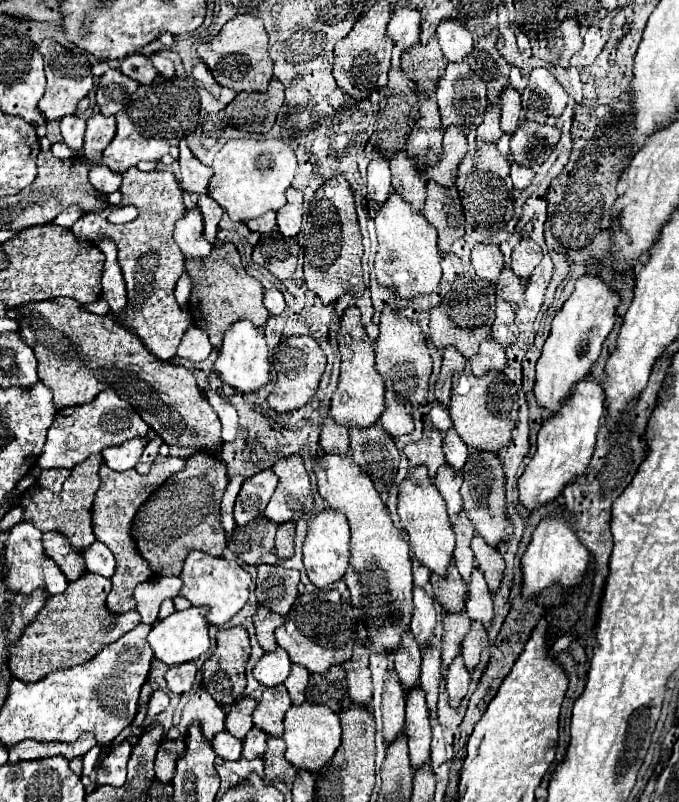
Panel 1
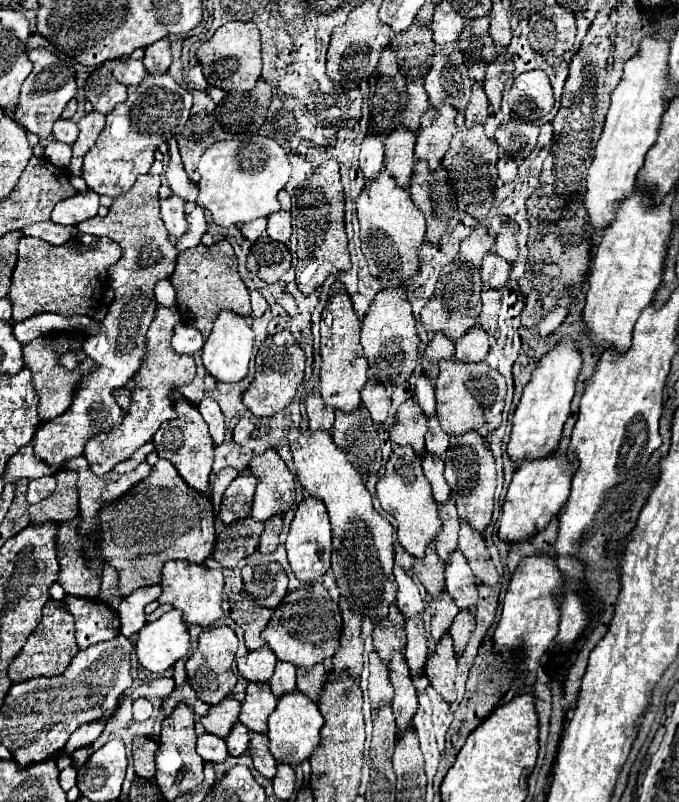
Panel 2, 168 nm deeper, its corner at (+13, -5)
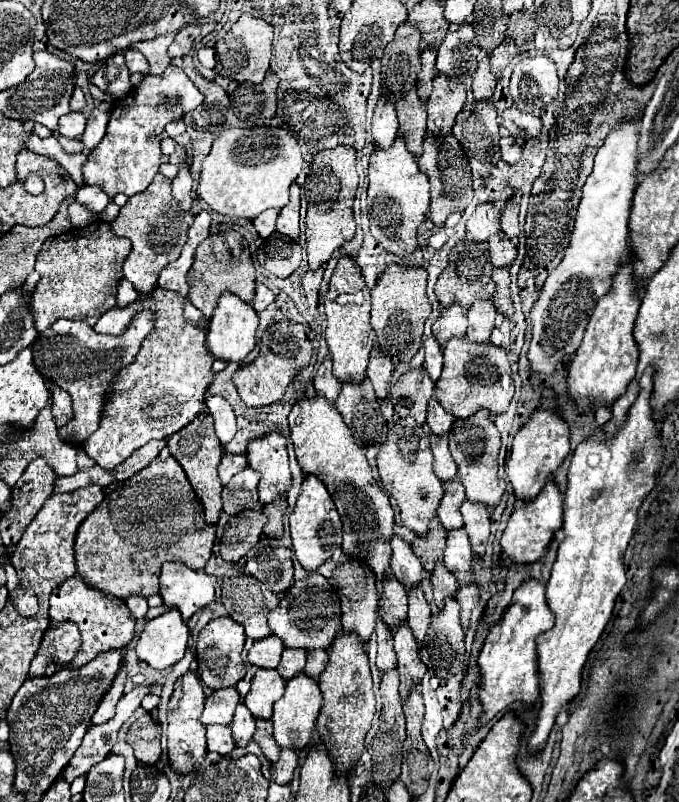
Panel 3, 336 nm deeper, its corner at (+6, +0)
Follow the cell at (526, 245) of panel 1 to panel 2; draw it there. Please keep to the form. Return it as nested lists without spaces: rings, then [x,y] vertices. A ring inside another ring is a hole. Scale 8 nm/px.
[[[507,223],[505,231],[507,233],[503,237],[497,237],[497,241],[495,241],[495,253],[499,257],[503,257],[505,261],[515,263],[515,259],[517,259],[517,237],[515,237],[515,229],[513,229],[511,223]]]

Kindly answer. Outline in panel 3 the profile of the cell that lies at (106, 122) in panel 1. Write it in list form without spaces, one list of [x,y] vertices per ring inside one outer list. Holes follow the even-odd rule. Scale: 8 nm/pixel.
[[[102,102],[94,108],[94,112],[90,114],[88,118],[88,124],[86,124],[86,130],[82,134],[82,144],[86,148],[96,148],[100,144],[100,140],[104,138],[104,132],[106,132],[106,126],[108,126],[108,120],[110,120],[110,112],[112,112],[112,104],[108,102]]]

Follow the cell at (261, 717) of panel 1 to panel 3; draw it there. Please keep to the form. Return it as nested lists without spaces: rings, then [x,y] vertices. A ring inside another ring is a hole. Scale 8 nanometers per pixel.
[[[258,670],[252,678],[252,688],[244,698],[244,704],[256,718],[270,718],[272,704],[284,694],[284,680],[276,670]]]

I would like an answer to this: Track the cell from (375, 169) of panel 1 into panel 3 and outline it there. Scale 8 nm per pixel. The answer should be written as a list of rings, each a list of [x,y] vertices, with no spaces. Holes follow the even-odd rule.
[[[380,98],[376,104],[374,120],[372,120],[372,136],[378,148],[390,148],[396,134],[398,134],[396,106],[388,98]]]

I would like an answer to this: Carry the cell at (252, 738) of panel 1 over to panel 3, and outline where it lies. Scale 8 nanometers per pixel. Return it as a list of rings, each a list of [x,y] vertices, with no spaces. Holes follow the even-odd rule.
[[[244,702],[238,704],[230,728],[232,728],[232,736],[234,736],[236,746],[240,746],[240,748],[248,746],[248,742],[252,740],[252,734],[254,734],[254,716],[252,716],[252,712],[244,706]]]

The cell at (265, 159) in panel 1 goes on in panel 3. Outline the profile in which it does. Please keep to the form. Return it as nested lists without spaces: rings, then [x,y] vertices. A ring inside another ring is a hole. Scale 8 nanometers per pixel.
[[[230,128],[214,140],[204,160],[196,194],[218,214],[254,220],[268,208],[280,210],[288,204],[288,188],[300,174],[302,164],[300,146],[284,128]]]

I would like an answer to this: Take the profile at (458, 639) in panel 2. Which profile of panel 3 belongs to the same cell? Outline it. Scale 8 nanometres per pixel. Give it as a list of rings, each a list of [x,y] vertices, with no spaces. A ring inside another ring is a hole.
[[[470,582],[470,584],[458,584],[456,600],[460,602],[460,620],[462,620],[462,626],[468,628],[468,624],[470,624],[470,612],[472,612],[472,608],[480,600],[478,586],[474,582]]]

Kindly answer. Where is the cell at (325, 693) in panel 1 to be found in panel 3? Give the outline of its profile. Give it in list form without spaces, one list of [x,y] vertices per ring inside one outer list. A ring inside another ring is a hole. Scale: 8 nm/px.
[[[322,648],[310,650],[310,652],[308,652],[308,660],[306,660],[304,672],[306,672],[310,678],[318,680],[318,676],[322,674],[322,670],[324,670],[324,666],[326,666],[326,660],[328,660],[326,650],[322,650]]]

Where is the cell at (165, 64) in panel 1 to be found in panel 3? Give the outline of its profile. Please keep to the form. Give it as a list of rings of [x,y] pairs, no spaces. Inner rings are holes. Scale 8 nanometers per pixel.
[[[188,24],[180,30],[180,34],[176,36],[176,40],[170,44],[170,56],[180,60],[182,56],[186,56],[192,50],[194,40],[200,36],[200,26],[198,24]]]

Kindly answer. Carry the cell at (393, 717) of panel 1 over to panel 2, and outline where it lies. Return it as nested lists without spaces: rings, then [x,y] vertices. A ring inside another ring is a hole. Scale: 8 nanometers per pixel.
[[[375,651],[369,653],[369,701],[375,711],[379,711],[381,705],[389,705],[393,701],[389,669],[379,661],[379,655]]]

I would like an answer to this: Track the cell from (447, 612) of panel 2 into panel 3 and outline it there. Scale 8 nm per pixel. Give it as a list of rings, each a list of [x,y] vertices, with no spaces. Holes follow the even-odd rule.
[[[436,562],[430,582],[432,582],[432,590],[434,590],[434,602],[436,602],[436,606],[442,608],[444,598],[456,592],[456,578],[442,562]]]

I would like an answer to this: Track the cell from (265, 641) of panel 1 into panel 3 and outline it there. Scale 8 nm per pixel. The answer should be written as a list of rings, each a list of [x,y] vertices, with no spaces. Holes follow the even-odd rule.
[[[228,570],[220,588],[224,608],[232,620],[246,628],[246,636],[252,640],[266,638],[270,634],[266,616],[280,602],[278,596],[244,570]]]

